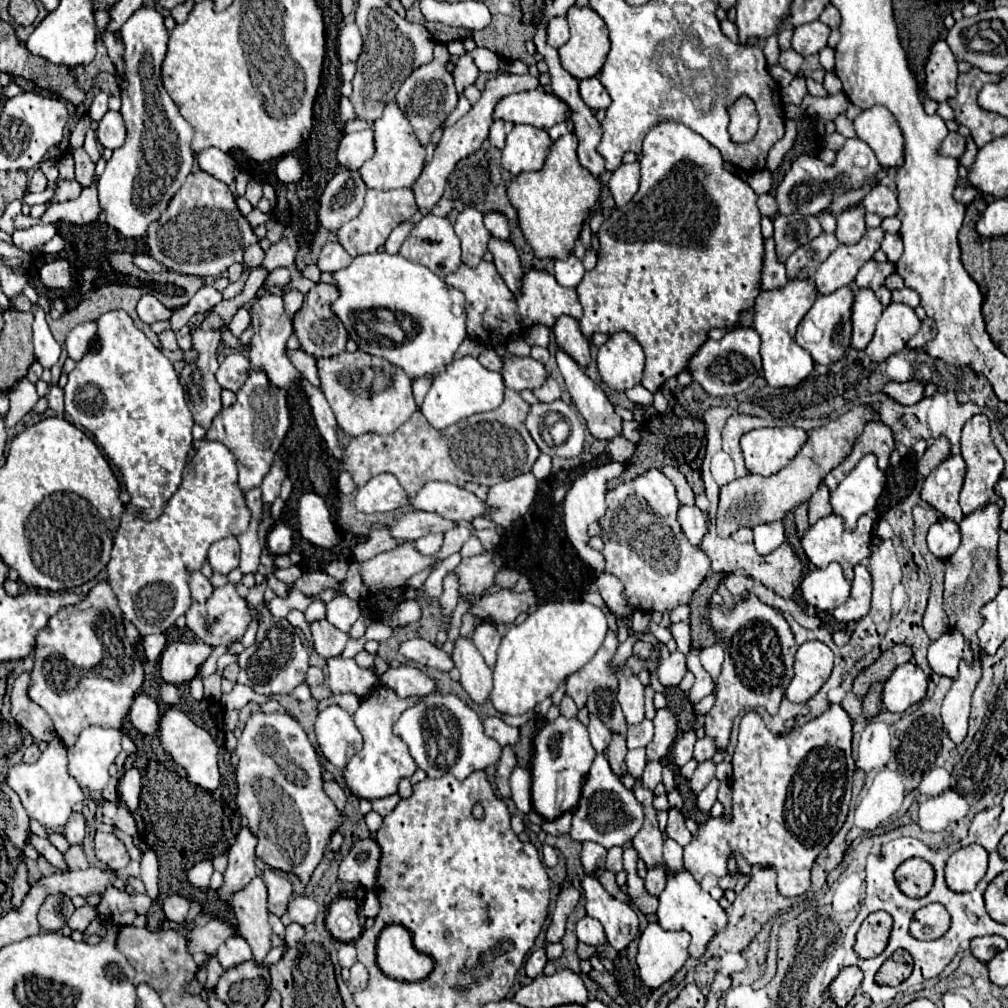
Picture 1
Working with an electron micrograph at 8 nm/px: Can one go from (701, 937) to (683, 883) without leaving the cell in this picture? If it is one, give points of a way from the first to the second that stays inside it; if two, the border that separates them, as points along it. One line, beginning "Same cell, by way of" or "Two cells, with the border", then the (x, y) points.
Same cell, by way of (697, 910)

